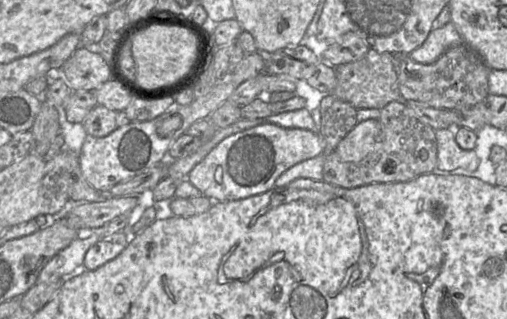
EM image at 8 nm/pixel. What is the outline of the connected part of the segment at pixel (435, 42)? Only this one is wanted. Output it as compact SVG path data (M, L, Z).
M452 22L433 29L425 42L409 54L411 59L421 64L432 64L449 48L463 44L464 41Z

